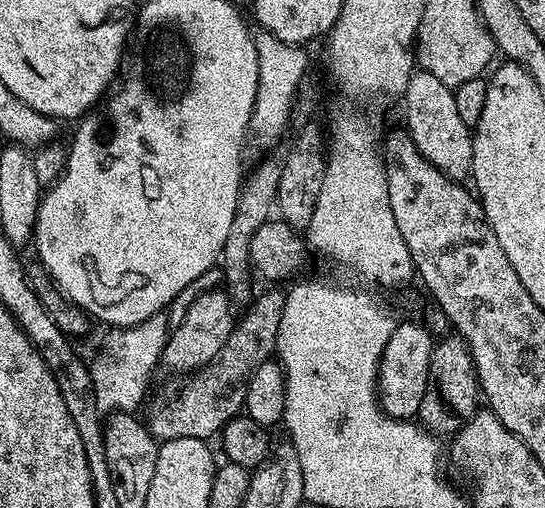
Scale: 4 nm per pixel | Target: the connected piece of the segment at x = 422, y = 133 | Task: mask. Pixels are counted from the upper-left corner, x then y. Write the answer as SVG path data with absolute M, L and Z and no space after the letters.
M416 70L402 93L403 100L404 116L408 119L406 131L420 153L442 174L457 182L463 181L472 170L473 129L468 128L466 122L462 122L454 103L453 89L438 82L434 74Z

